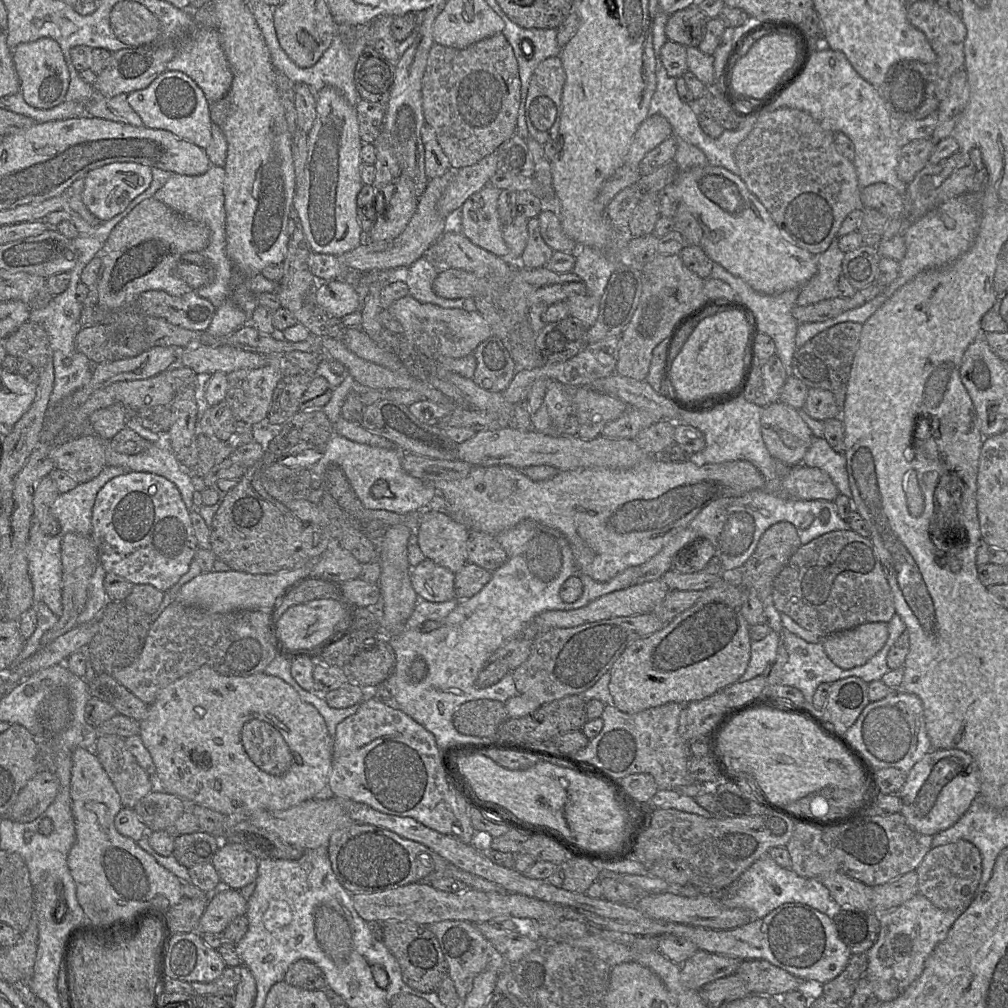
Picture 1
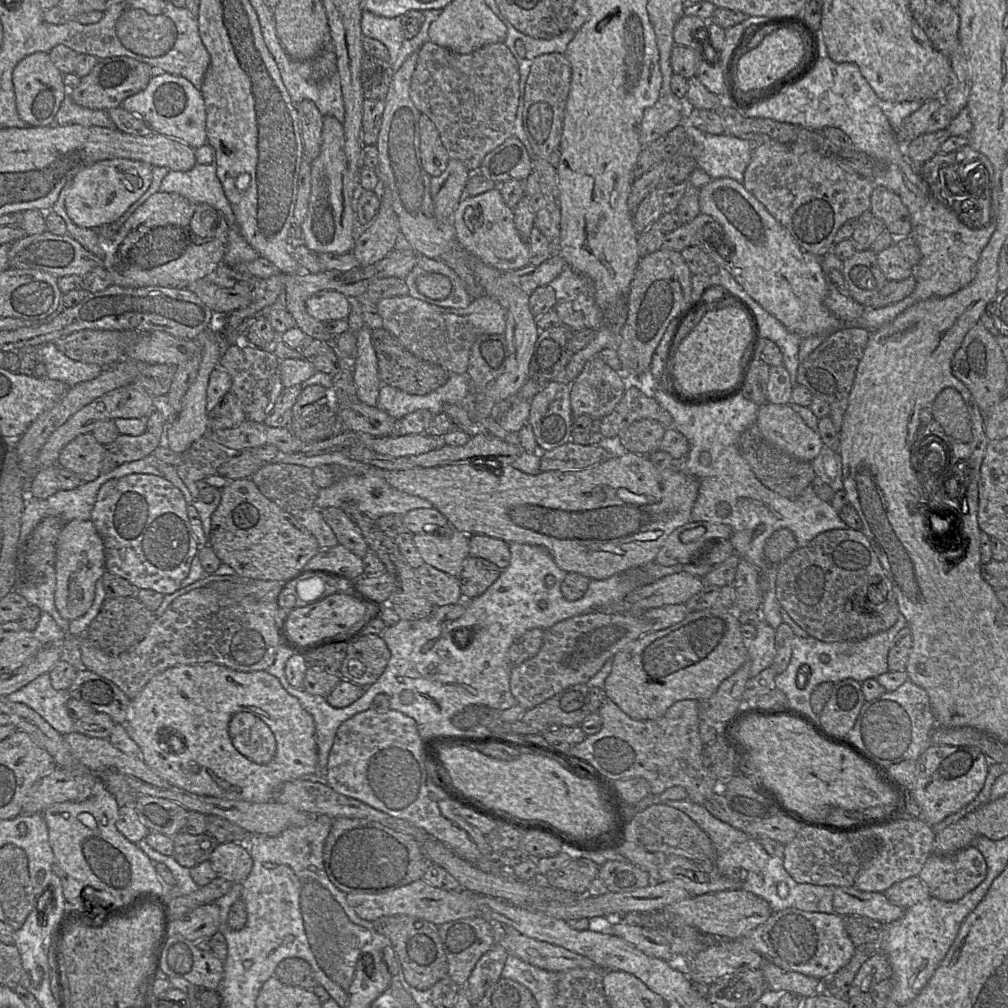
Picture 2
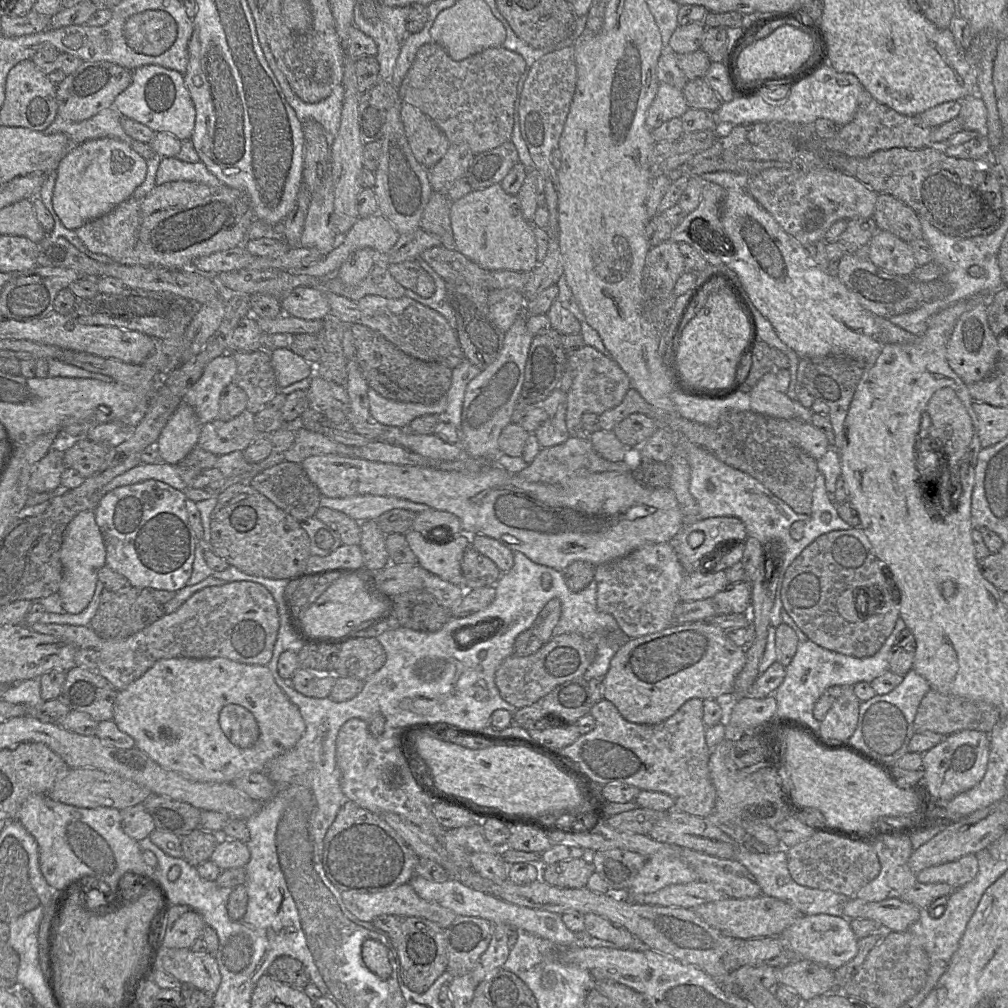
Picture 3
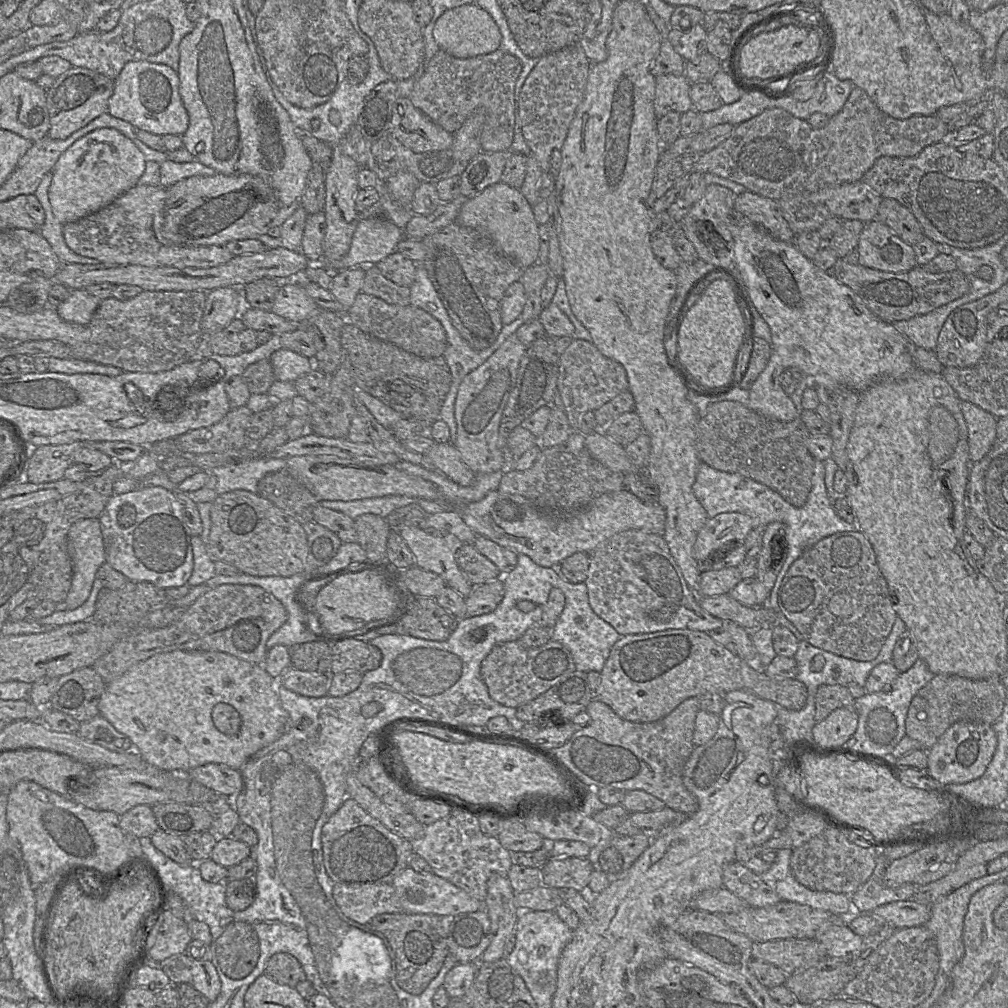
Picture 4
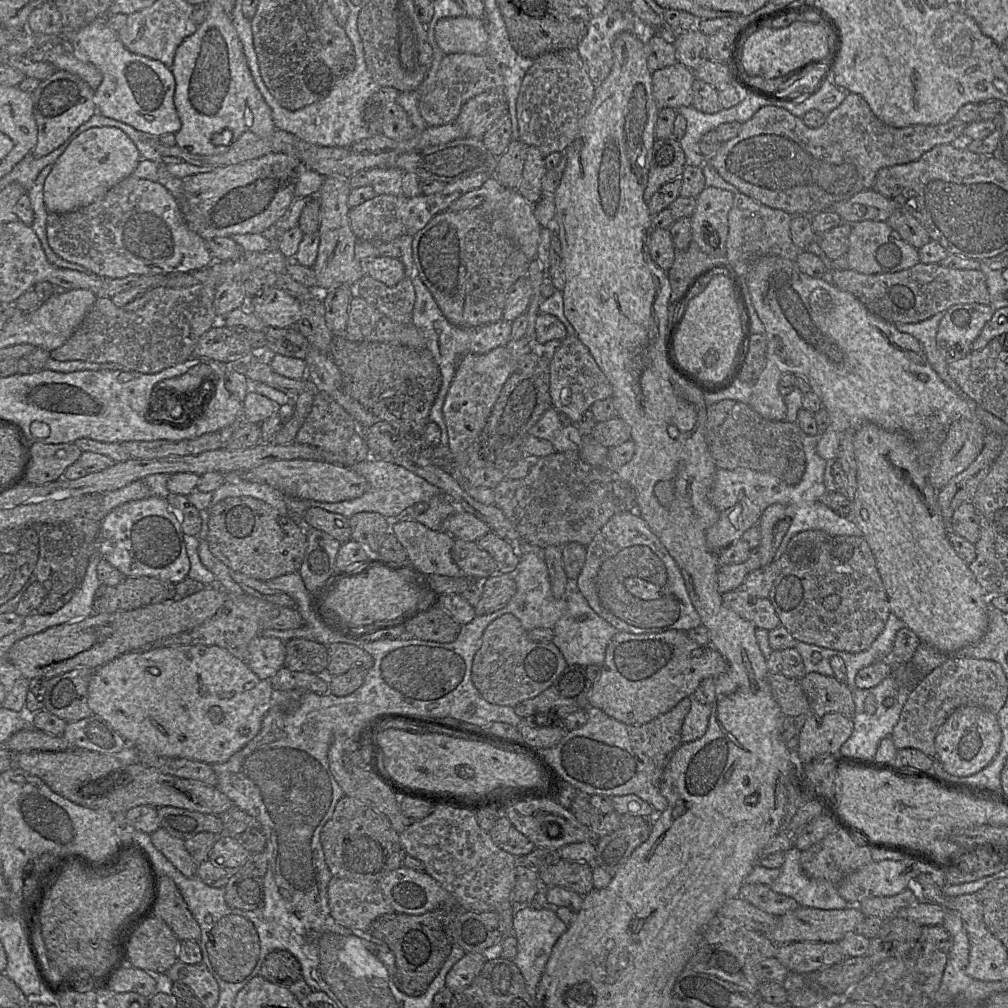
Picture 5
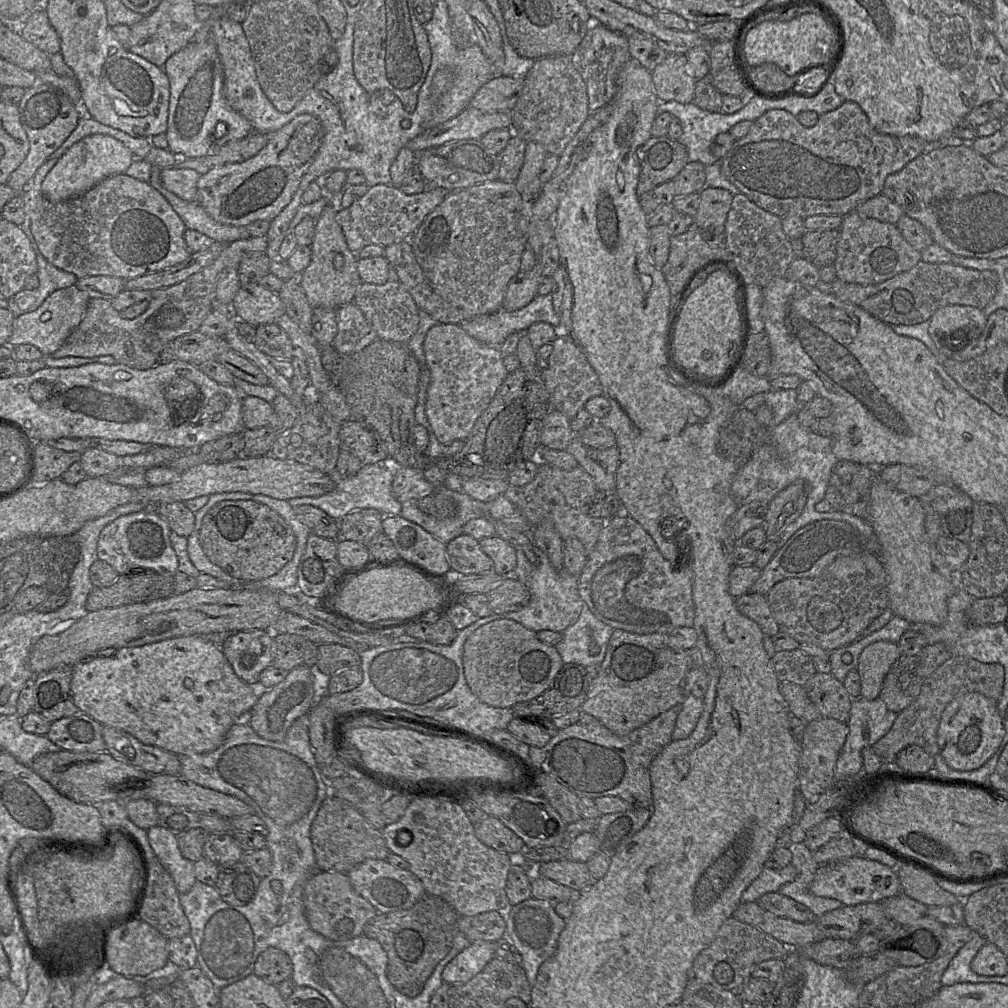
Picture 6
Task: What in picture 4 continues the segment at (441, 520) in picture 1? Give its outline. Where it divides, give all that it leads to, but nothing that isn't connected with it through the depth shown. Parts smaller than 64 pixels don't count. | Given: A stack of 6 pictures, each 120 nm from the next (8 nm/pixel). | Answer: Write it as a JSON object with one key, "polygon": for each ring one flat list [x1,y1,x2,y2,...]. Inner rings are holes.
{"polygon":[[419,526,405,527,399,535,415,558,415,566,438,574,460,595,467,597,473,590,464,572,456,562,455,554,463,545,456,536,449,533,433,535]]}

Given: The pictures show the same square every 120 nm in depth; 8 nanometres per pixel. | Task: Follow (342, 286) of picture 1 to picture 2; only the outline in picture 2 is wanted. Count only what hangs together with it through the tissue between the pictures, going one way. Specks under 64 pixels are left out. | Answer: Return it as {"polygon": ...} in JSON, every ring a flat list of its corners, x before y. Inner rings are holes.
{"polygon":[[333,290,318,291,306,301,306,310,318,321,347,319,351,301,344,294]]}

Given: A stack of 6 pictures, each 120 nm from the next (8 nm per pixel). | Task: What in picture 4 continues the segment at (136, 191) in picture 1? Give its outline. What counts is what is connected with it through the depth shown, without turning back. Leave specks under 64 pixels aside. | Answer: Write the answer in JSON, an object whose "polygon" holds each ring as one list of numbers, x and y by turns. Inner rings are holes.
{"polygon":[[93,130,67,148,52,170,48,196,53,214,64,225,98,212,137,185,145,164,143,153,118,130]]}

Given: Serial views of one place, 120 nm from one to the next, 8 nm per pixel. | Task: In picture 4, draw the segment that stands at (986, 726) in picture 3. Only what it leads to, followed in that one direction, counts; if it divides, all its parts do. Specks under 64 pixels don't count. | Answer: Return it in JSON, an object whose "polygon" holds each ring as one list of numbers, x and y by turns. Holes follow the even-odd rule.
{"polygon":[[936,674,912,698,905,719,905,734,929,750,955,722,969,721,992,725,1001,715,1005,688,1001,676,969,679,952,674]]}

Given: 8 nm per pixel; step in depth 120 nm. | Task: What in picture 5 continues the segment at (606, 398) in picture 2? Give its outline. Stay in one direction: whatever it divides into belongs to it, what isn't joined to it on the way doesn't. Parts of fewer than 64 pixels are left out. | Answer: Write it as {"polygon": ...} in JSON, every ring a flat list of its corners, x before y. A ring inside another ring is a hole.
{"polygon":[[567,334,561,341,559,348,549,359,549,372,552,406,571,423,576,424,594,402,612,395,609,380,577,336]]}

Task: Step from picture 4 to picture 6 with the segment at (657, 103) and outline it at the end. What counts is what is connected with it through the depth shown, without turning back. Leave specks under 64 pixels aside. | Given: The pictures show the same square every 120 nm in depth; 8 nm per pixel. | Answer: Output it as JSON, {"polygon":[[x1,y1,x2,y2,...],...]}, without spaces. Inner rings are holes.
{"polygon":[[669,53,651,71,651,77,660,102,693,102,696,79,688,69,685,54]]}

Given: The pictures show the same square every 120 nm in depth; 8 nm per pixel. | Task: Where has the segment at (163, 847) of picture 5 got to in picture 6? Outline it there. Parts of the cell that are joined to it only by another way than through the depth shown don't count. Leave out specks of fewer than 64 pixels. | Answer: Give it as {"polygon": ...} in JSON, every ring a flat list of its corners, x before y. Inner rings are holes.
{"polygon":[[158,825,147,833,154,854,172,877,178,893,189,892,196,882,194,863,181,854,177,837]]}

